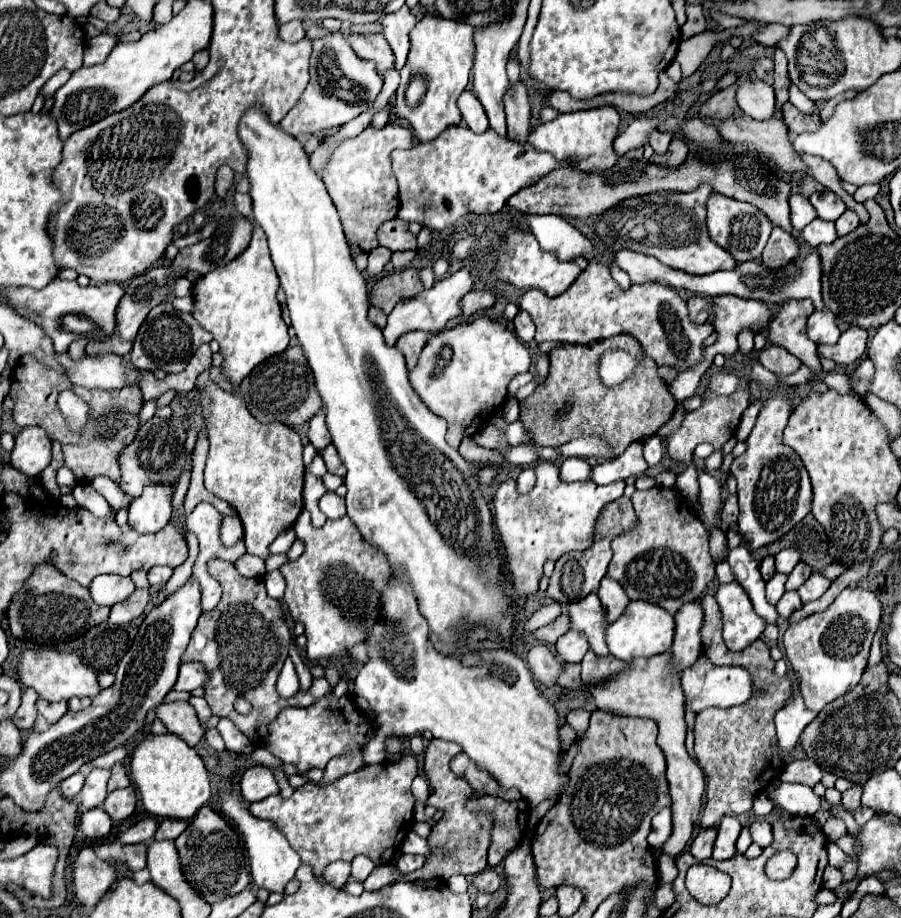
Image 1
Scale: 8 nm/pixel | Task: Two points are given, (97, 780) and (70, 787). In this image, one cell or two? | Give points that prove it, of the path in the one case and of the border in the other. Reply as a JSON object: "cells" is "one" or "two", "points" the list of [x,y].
{"cells":"two","points":[[77,800],[78,795],[80,795],[81,790],[83,789],[86,777]]}

